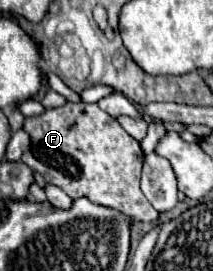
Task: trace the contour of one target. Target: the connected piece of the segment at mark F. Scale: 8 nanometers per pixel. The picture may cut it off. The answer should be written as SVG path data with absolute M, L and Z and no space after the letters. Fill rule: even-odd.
M65 103L57 109L47 109L39 117L27 117L23 129L31 135L31 147L23 153L23 163L57 185L69 197L87 197L89 201L117 209L131 217L133 223L157 221L161 215L145 201L139 189L143 151L109 113L97 103Z

